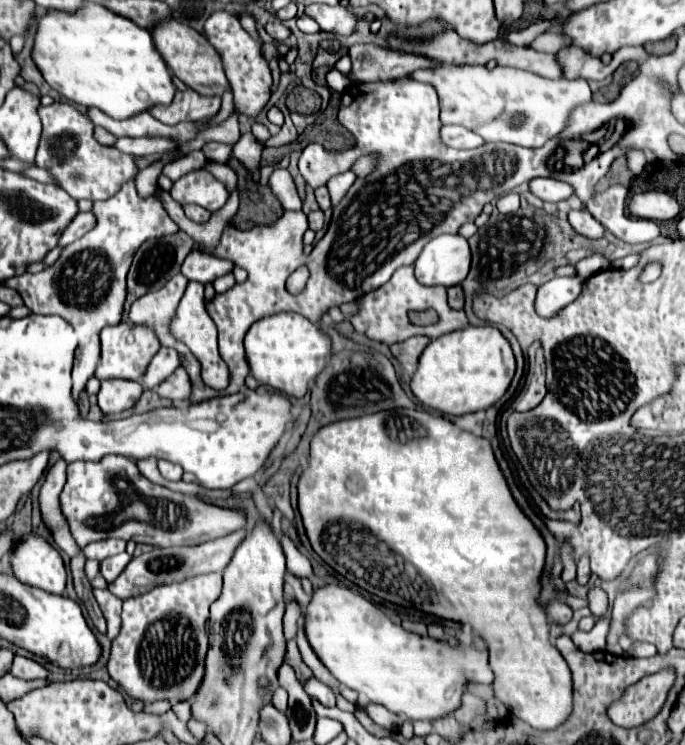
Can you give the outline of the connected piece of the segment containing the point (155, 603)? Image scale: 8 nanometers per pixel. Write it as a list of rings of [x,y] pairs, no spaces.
[[[223,572],[160,585],[124,601],[122,631],[112,641],[108,673],[132,699],[142,703],[168,699],[176,703],[196,695],[208,651],[208,609],[222,593]]]

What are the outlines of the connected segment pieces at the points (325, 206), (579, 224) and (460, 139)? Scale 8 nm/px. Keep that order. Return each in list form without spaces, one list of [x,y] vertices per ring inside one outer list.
[[[326,185],[317,188],[314,194],[321,210],[327,211],[331,209],[331,199]]]
[[[584,209],[570,211],[568,221],[570,221],[570,225],[574,227],[576,233],[580,233],[580,235],[584,235],[588,239],[600,239],[604,235],[604,227]]]
[[[442,127],[440,137],[448,147],[454,147],[454,149],[474,149],[484,143],[480,135],[464,129],[464,127]]]

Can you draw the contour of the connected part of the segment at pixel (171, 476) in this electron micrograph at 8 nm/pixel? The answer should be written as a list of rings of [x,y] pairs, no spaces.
[[[160,459],[158,461],[158,469],[160,469],[162,477],[168,479],[168,481],[180,481],[182,479],[182,467],[176,465],[176,463],[170,463],[170,461]]]

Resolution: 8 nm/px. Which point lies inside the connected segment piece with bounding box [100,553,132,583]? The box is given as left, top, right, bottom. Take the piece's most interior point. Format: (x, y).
(110, 568)

